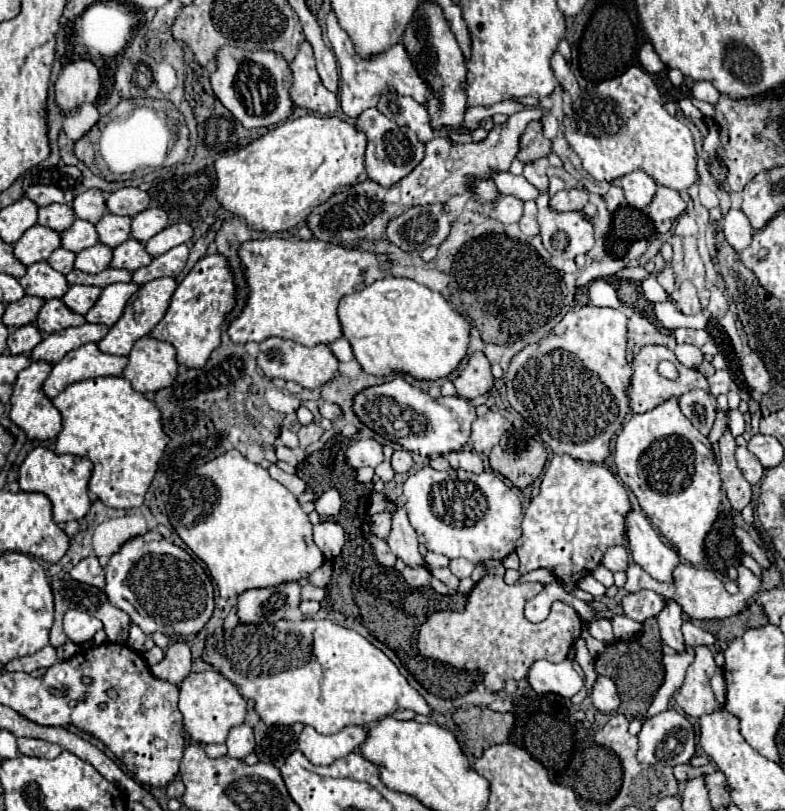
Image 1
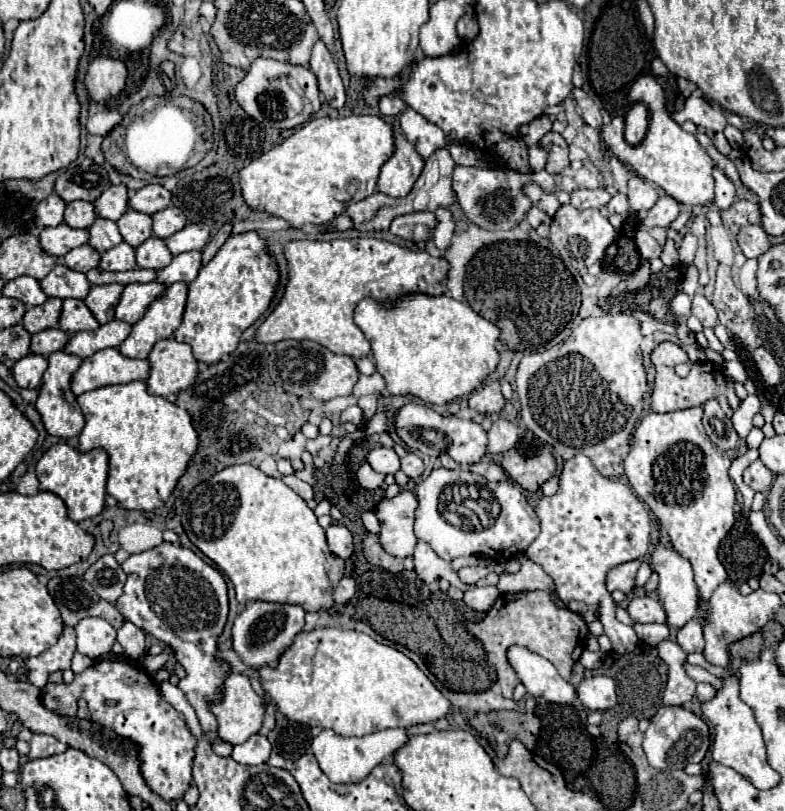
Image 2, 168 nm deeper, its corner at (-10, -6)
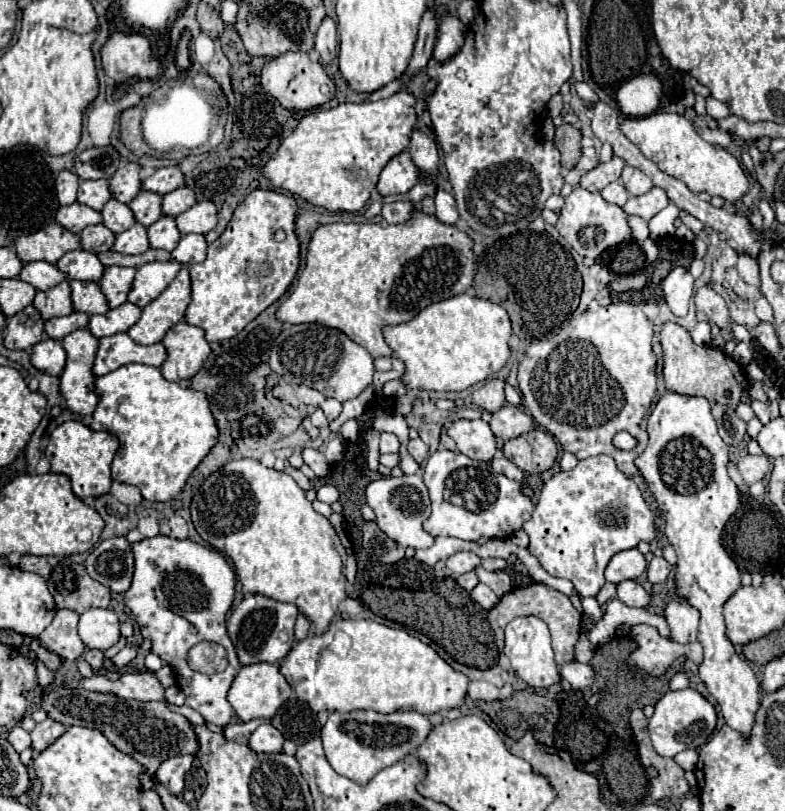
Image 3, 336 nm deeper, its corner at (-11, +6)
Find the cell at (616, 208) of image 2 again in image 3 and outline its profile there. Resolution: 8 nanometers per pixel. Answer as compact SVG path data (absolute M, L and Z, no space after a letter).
M617 180L617 182L611 182L609 186L605 186L605 188L601 190L601 196L603 196L607 202L617 204L617 206L623 206L623 204L627 202L627 198L629 198L625 186L623 186L619 180Z

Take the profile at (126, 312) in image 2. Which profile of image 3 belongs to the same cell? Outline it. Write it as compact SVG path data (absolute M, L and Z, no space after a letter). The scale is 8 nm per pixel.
M167 260L167 262L149 262L141 268L137 268L137 276L133 282L133 288L129 292L129 302L145 308L151 300L155 300L177 276L177 272L183 268L181 262Z

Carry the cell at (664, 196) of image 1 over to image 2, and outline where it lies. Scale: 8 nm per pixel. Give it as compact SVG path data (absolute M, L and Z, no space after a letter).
M662 194L658 198L658 202L654 204L652 210L648 210L646 218L642 220L644 226L652 228L652 226L670 226L680 214L680 202L674 200L668 194Z

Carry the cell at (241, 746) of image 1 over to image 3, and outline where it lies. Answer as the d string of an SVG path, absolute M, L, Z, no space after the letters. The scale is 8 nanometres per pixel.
M261 724L249 738L249 748L255 752L281 752L283 750L283 734L271 726L271 724Z

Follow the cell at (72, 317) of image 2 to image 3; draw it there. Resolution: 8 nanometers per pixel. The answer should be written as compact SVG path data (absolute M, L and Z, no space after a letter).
M71 280L71 290L73 290L73 306L77 312L93 316L93 314L105 314L109 310L107 298L97 282Z

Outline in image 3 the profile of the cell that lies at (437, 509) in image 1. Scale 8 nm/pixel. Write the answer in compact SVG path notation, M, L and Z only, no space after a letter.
M437 450L429 456L423 480L429 488L433 512L425 522L425 532L431 536L453 536L461 540L487 538L509 538L533 512L533 502L521 496L515 480L493 472L491 464L471 460L461 452Z

